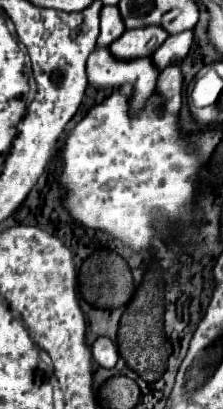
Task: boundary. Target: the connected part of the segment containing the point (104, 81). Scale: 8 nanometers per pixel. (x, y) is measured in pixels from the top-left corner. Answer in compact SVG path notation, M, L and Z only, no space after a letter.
M96 47L88 57L88 81L94 87L118 89L124 83L134 85L134 97L130 99L134 111L142 109L146 99L154 93L158 73L152 55L136 57L134 61L118 61L116 57L110 57L110 47Z

